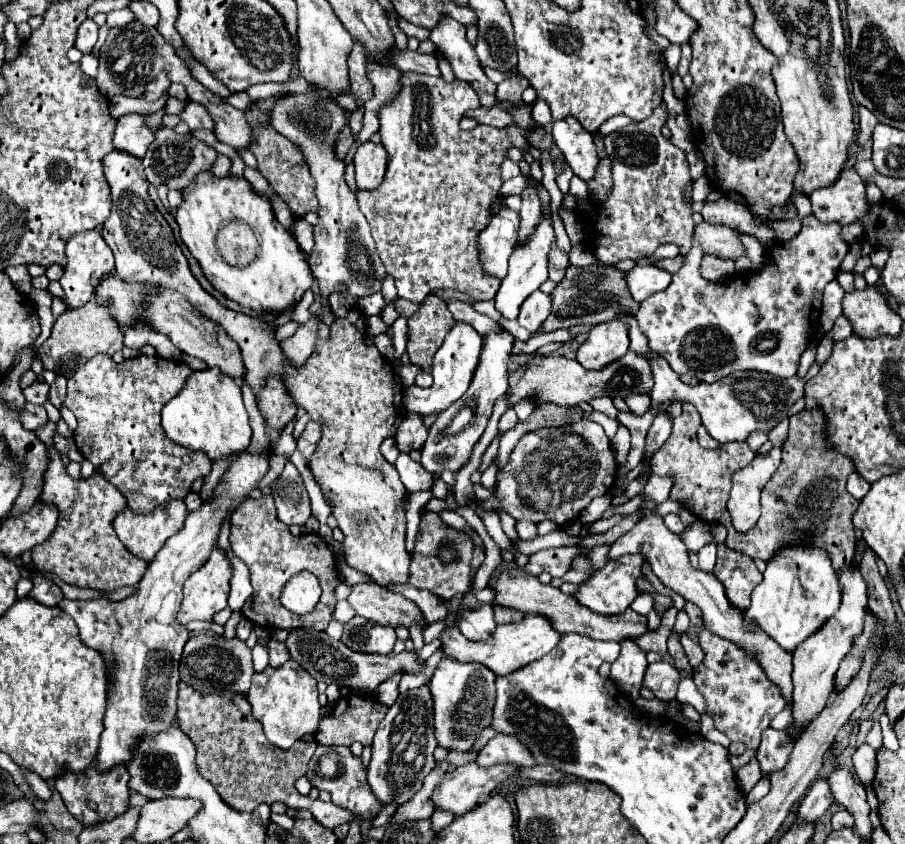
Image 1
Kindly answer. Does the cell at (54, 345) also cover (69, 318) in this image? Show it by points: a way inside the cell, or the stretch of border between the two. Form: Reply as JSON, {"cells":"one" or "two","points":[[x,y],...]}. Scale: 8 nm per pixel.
{"cells":"one","points":[[67,333]]}

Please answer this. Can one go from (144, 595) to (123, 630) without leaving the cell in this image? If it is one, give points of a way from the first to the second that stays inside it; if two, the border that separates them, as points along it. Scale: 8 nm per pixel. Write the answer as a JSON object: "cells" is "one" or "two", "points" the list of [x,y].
{"cells":"one","points":[[135,617]]}

